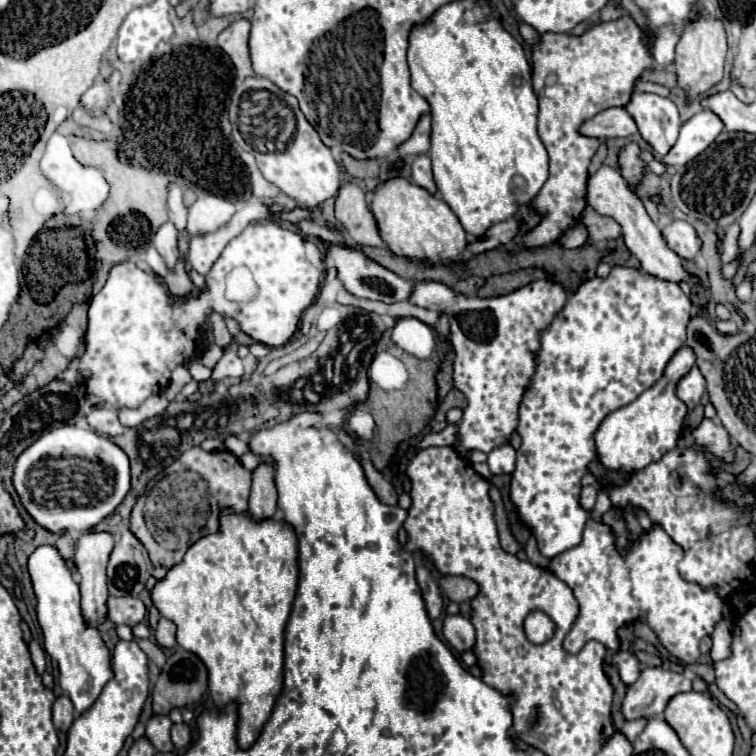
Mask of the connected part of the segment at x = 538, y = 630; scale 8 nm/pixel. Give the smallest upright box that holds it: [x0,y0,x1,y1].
[524,611,550,643]

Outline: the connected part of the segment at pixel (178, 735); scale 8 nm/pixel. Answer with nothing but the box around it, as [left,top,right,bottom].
[172,723,190,753]

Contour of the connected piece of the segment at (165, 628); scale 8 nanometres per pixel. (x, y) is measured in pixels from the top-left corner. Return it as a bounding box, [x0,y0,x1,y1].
[154,617,176,647]

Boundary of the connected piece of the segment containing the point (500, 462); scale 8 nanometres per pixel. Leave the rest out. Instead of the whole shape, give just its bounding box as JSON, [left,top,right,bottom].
[488,443,516,475]

